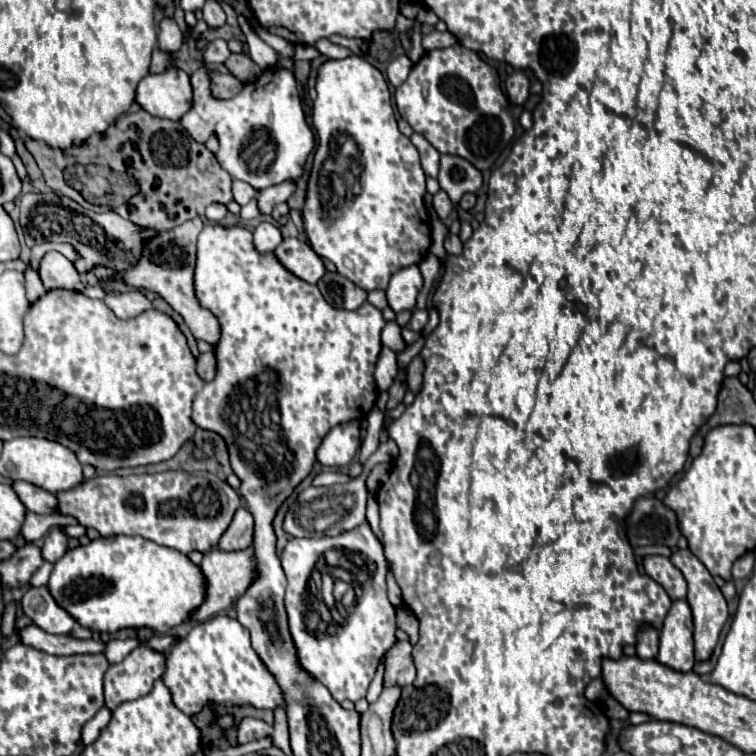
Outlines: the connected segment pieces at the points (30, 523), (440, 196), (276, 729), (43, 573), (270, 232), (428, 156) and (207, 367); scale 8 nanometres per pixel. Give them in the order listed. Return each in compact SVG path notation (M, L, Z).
M27 513L25 515L25 521L23 521L23 527L21 527L21 535L33 543L33 541L39 541L49 529L53 526L65 526L76 525L78 522L70 515L35 515L35 513Z
M439 191L439 193L433 195L433 209L439 215L439 219L445 219L451 213L453 203L451 203L451 199L449 199L449 195L445 191Z
M275 707L275 721L273 721L273 745L283 749L285 755L291 755L289 749L289 733L287 733L287 717L285 717L285 709L283 707Z
M43 563L37 571L35 571L35 575L31 577L31 585L33 587L41 587L41 585L47 585L49 583L49 575L51 575L51 569L53 569L53 565L51 563Z
M261 223L255 233L253 233L253 243L255 243L255 249L265 255L265 253L271 253L279 243L283 241L281 237L281 231L277 225L271 225L271 223Z
M413 133L411 135L411 143L417 147L419 155L421 155L421 165L423 165L423 171L427 177L437 177L439 173L439 151L419 133Z
M207 351L207 353L201 353L197 357L197 373L205 379L205 381L211 381L215 377L215 351Z

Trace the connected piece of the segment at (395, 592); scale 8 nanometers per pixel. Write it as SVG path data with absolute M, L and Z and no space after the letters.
M390 567L387 570L387 589L388 598L394 607L398 607L402 603L401 589L398 586Z

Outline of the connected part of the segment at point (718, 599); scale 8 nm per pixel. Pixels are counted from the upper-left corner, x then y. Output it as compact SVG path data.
M677 549L675 553L671 553L671 563L683 573L687 585L689 585L689 593L687 593L687 603L693 611L693 623L695 623L695 631L693 631L693 639L695 639L695 657L697 661L707 661L717 645L719 633L725 625L725 621L729 619L729 611L727 611L727 601L721 595L721 589L715 585L713 577L709 575L709 571L705 569L705 565L689 551L689 549Z

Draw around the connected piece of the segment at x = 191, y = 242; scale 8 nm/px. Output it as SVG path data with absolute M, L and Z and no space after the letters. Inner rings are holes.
M197 215L195 219L189 219L187 223L181 223L179 227L173 227L161 233L161 237L145 245L145 249L149 247L149 255L145 255L147 251L143 249L143 257L137 263L137 267L125 273L121 279L125 279L129 285L137 289L149 289L149 291L159 293L185 319L189 327L211 327L211 347L215 347L215 343L219 343L219 321L215 319L215 315L211 315L211 311L201 307L195 295L195 285L193 285L195 245L197 245L197 235L201 233L201 229L203 229L203 221Z

